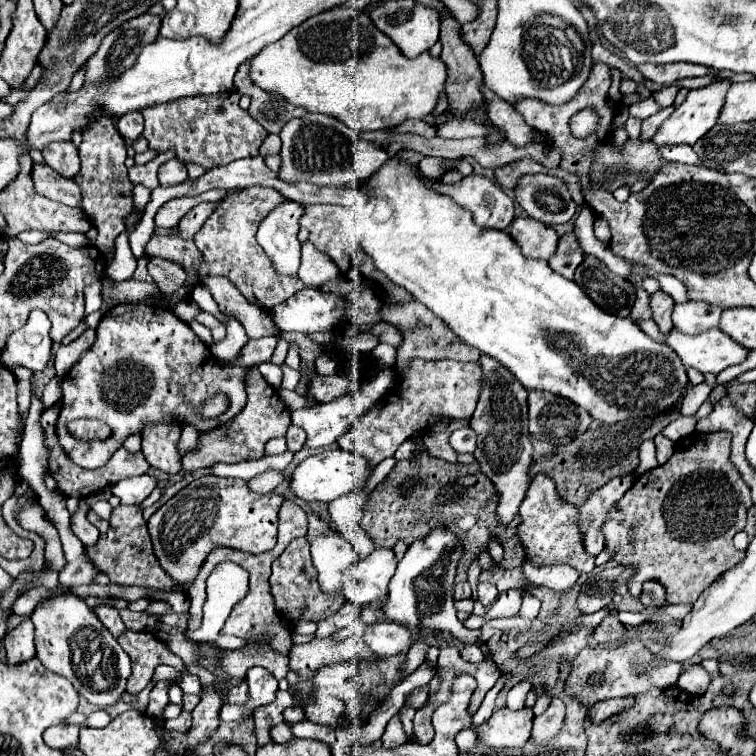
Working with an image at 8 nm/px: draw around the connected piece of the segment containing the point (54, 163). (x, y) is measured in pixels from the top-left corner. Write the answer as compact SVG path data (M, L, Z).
M55 142L43 150L43 156L57 174L69 180L73 180L73 176L77 176L77 172L81 170L79 154L73 142Z

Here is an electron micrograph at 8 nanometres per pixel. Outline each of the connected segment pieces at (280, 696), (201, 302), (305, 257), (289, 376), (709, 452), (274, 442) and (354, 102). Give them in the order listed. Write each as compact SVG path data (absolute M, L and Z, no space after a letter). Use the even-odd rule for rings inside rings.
M277 692L277 700L269 706L263 706L255 712L255 738L257 738L257 748L265 746L265 744L271 744L271 736L269 736L269 730L277 724L281 724L284 721L283 710L289 708L289 706L301 706L299 702L293 700L293 696L289 692Z
M203 285L203 289L193 289L191 298L205 312L214 315L221 323L225 323L225 318L220 313L217 303L213 300L209 288Z
M307 240L303 244L299 278L309 286L319 286L329 280L335 280L337 276L339 276L339 268L335 266L335 262Z
M281 366L283 368L283 388L287 388L287 390L295 390L297 388L297 384L299 384L299 370L291 370L289 366Z
M693 432L675 444L673 456L655 470L639 476L635 484L625 492L625 496L609 510L603 524L605 548L613 550L613 560L619 564L639 568L637 578L631 580L631 592L641 594L641 586L647 580L657 580L667 590L669 604L689 604L699 598L699 594L713 582L721 572L739 564L745 552L733 546L733 536L745 528L747 510L753 506L749 486L743 484L741 474L729 460L731 454L731 434Z
M285 437L271 439L265 445L266 456L280 454L280 453L285 452L286 450L287 450L287 443L286 443Z
M333 8L321 12L297 28L291 28L279 42L265 46L249 68L249 80L269 94L277 94L293 106L301 106L307 112L319 112L345 122L355 132L385 130L397 126L409 118L423 120L433 112L439 92L447 82L447 68L441 58L433 58L429 52L417 58L405 58L397 46L377 30L365 12L355 8Z

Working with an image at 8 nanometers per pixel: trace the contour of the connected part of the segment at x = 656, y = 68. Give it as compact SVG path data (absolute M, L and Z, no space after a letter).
M677 62L677 64L641 64L637 66L637 70L643 74L643 78L661 84L661 86L669 86L681 78L693 78L693 76L705 76L709 72L707 66L699 66L699 64L687 64L687 62Z

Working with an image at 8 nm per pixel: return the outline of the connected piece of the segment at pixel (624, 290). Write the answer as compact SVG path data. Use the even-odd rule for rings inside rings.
M585 256L573 280L605 312L621 318L631 314L631 308L637 298L635 286L629 280L613 274L599 258Z

